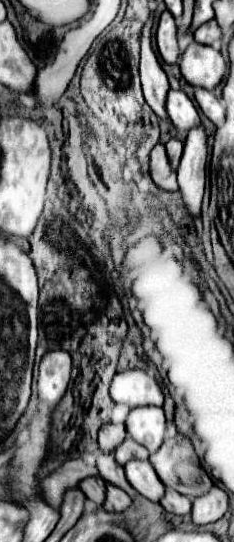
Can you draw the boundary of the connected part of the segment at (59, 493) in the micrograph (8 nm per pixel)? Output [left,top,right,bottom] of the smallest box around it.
[40,459,98,509]

